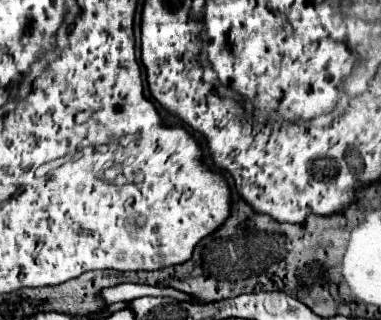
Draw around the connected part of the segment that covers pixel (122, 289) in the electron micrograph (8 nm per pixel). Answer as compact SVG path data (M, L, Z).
M118 284L114 288L102 290L102 298L108 304L114 302L132 302L134 298L140 296L170 296L176 300L190 300L184 292L178 292L174 288L162 288L162 286L148 286L148 284Z

